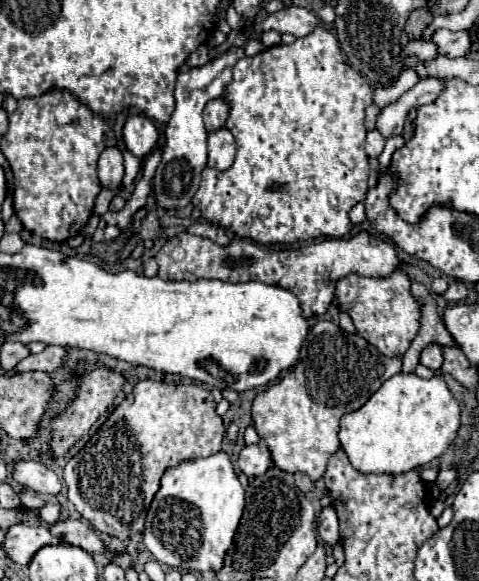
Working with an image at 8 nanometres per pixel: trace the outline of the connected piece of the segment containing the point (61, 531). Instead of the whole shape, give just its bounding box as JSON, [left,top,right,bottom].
[49,518,107,554]

